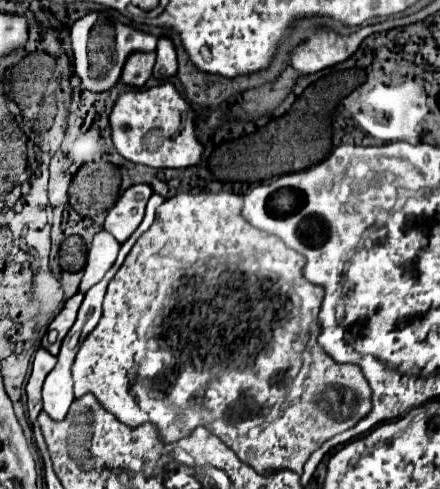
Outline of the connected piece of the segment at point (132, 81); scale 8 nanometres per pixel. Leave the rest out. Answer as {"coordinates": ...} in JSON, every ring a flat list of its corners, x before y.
{"coordinates":[[138,52,138,54,130,56,130,60,126,62,126,68,122,70,122,82,132,88,142,88,148,82,148,78,152,76,154,60,156,60,154,52,148,52,148,54]]}

